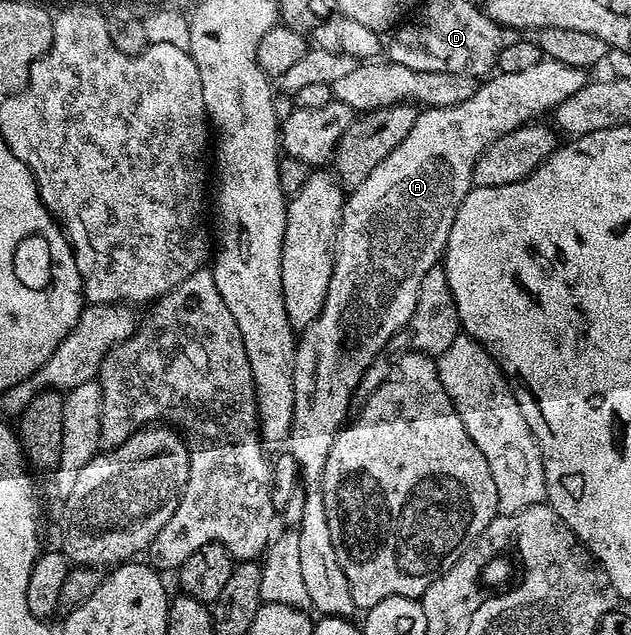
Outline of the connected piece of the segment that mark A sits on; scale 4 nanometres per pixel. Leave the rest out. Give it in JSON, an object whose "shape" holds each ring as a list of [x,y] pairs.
{"shape":[[[544,57],[539,61],[539,65],[520,71],[520,73],[494,74],[488,81],[482,82],[480,86],[478,86],[476,93],[471,97],[467,97],[467,101],[459,101],[459,105],[451,105],[450,107],[431,107],[422,110],[417,116],[415,125],[411,125],[411,133],[407,133],[407,137],[403,137],[403,141],[399,141],[399,145],[395,145],[395,149],[391,149],[391,153],[387,153],[387,157],[383,157],[383,161],[379,161],[379,165],[375,165],[374,171],[369,174],[367,181],[363,181],[363,185],[359,185],[355,190],[348,192],[345,208],[341,214],[341,232],[337,235],[337,260],[333,266],[331,285],[327,289],[327,301],[323,305],[323,309],[319,313],[319,317],[316,321],[305,328],[304,331],[300,332],[299,338],[297,339],[297,352],[295,353],[295,365],[293,366],[293,388],[295,389],[293,424],[289,430],[287,440],[287,446],[289,446],[287,447],[288,454],[295,457],[300,478],[304,483],[303,490],[305,492],[303,517],[297,529],[299,537],[300,570],[301,573],[303,573],[307,596],[310,598],[309,607],[312,608],[312,610],[317,610],[318,612],[316,614],[318,616],[339,615],[349,617],[352,616],[355,611],[353,598],[351,597],[351,589],[347,585],[347,573],[343,573],[343,565],[339,565],[339,557],[335,553],[335,541],[331,541],[331,525],[327,525],[327,505],[323,501],[321,478],[323,477],[323,469],[327,465],[327,453],[331,449],[331,445],[335,441],[338,431],[346,426],[347,420],[350,418],[349,406],[353,403],[353,394],[356,393],[357,386],[360,385],[361,378],[365,375],[365,370],[376,361],[377,354],[388,345],[389,338],[391,338],[396,331],[404,332],[406,328],[408,328],[409,318],[415,313],[415,305],[419,297],[419,289],[423,285],[423,277],[431,268],[438,266],[439,260],[444,256],[447,237],[451,233],[451,225],[455,221],[455,213],[459,213],[459,205],[463,205],[463,197],[467,197],[467,193],[473,187],[475,161],[479,161],[481,154],[495,141],[499,141],[499,137],[511,133],[516,127],[526,126],[530,121],[536,120],[533,119],[536,115],[541,115],[544,111],[545,114],[552,112],[553,108],[558,107],[563,101],[567,101],[567,97],[571,97],[571,93],[579,93],[579,89],[583,89],[583,85],[586,81],[586,68],[563,65],[559,61],[546,59]]]}

